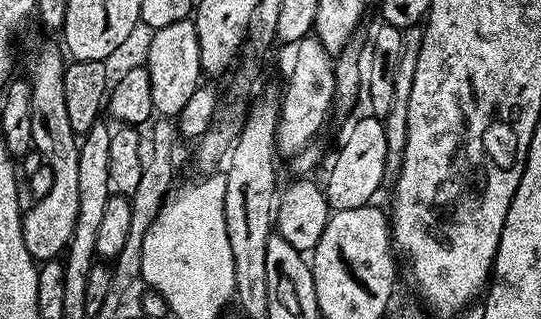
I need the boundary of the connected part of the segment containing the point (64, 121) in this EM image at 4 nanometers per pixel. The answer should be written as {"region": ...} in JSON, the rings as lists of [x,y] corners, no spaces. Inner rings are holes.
{"region":[[[59,48],[44,49],[32,61],[32,143],[34,149],[41,154],[46,164],[54,171],[54,187],[50,187],[50,195],[39,198],[32,210],[22,217],[22,239],[26,243],[26,251],[38,263],[59,258],[72,242],[74,223],[78,219],[78,134],[70,127],[70,119],[66,115],[66,91],[64,90],[64,67],[66,57]]]}

